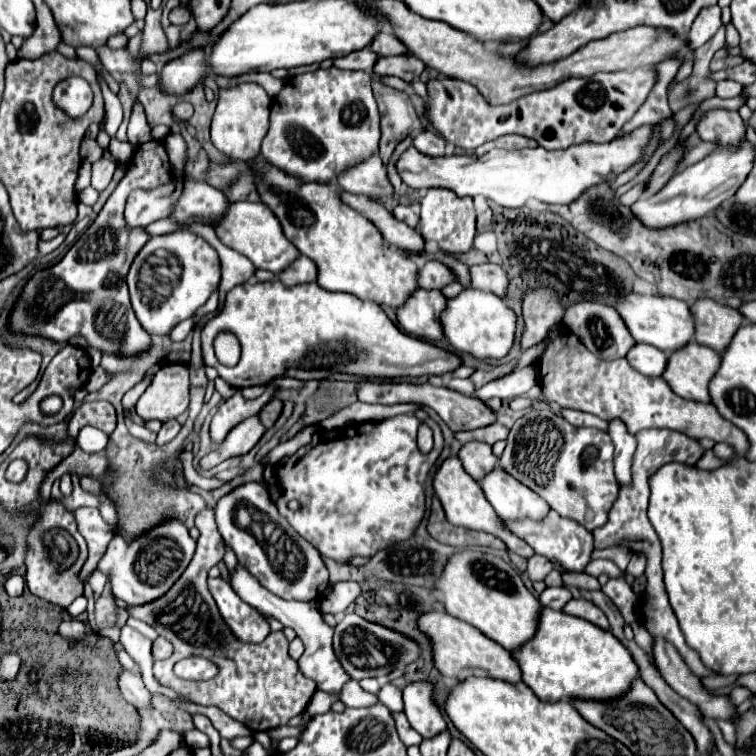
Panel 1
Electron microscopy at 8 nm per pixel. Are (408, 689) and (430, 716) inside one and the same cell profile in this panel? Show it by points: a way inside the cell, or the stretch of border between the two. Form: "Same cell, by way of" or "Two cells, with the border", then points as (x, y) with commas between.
Same cell, by way of (421, 703)

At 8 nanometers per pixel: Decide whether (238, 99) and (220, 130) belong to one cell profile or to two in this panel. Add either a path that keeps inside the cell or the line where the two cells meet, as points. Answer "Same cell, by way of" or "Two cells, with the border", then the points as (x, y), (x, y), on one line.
Same cell, by way of (226, 115)

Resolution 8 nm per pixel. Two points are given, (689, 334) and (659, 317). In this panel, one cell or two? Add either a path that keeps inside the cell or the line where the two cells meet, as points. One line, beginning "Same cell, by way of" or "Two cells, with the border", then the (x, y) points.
Same cell, by way of (677, 325)

